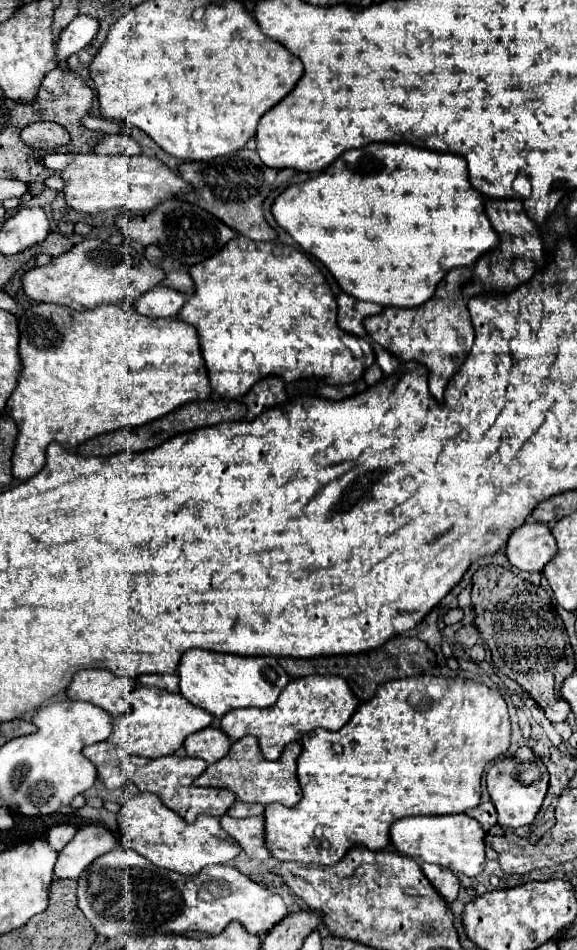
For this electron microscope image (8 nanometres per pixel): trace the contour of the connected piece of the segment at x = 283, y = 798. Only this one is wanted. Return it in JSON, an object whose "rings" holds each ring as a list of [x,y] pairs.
{"rings":[[[242,737],[232,743],[226,757],[222,757],[214,765],[208,765],[208,769],[196,779],[196,785],[228,789],[242,803],[260,803],[260,805],[282,803],[286,807],[294,807],[302,799],[302,787],[296,775],[296,761],[300,757],[300,751],[302,751],[300,745],[294,741],[284,749],[278,761],[266,761],[258,749],[258,741],[254,737]]]}

